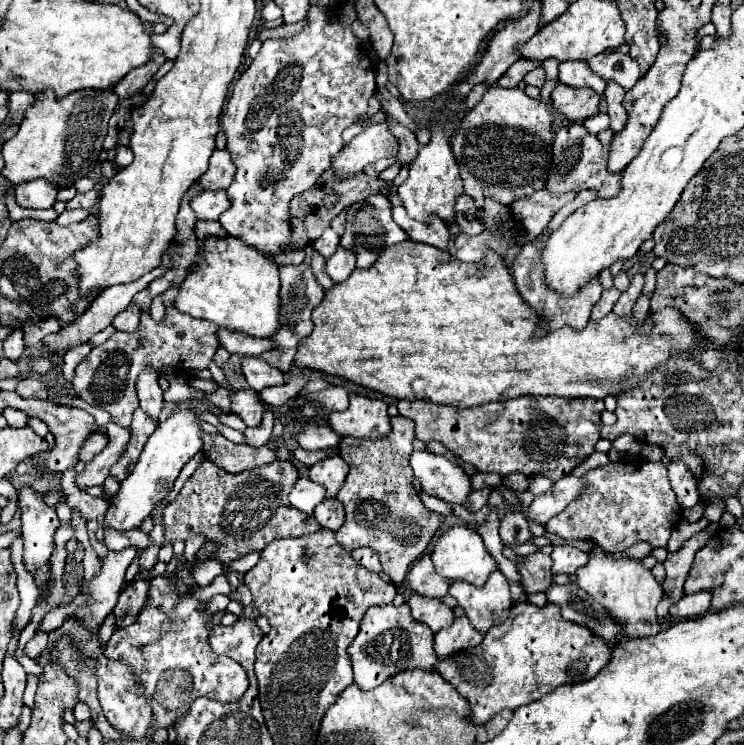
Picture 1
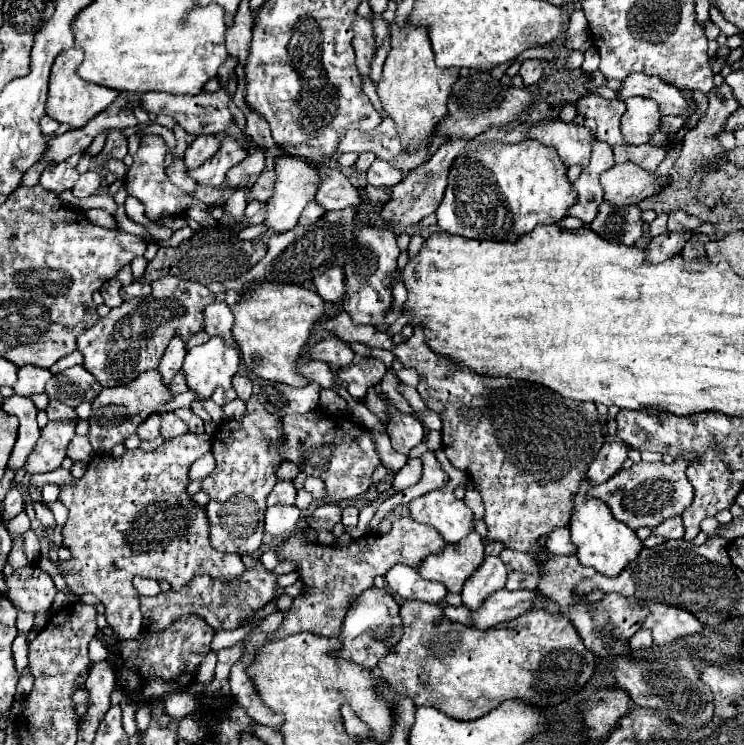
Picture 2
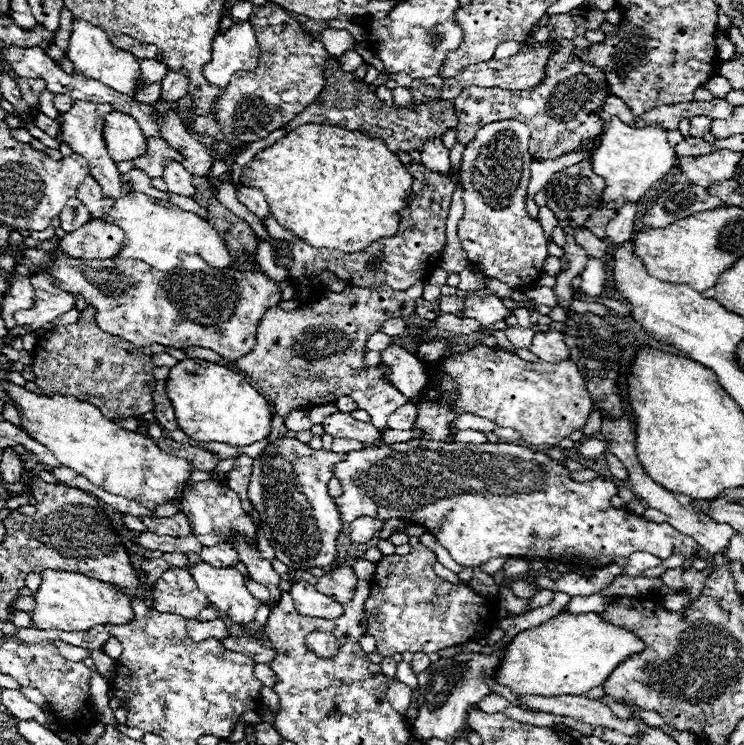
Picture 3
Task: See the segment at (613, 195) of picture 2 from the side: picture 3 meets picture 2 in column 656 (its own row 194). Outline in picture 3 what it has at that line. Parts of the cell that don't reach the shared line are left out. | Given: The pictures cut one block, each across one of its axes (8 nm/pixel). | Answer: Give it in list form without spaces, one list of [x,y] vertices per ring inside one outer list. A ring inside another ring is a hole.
[[[172,160],[164,168],[164,178],[162,180],[166,182],[168,192],[172,192],[172,194],[180,194],[180,196],[192,196],[194,194],[192,174],[176,160]]]

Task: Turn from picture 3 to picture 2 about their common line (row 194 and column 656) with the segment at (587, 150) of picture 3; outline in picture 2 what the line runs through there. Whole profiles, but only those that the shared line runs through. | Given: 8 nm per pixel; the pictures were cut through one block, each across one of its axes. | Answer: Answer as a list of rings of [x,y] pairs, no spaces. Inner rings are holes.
[[[674,516],[672,520],[664,520],[662,524],[658,524],[658,526],[654,528],[654,534],[656,534],[656,536],[664,536],[666,540],[682,538],[682,536],[684,536],[682,518],[680,518],[680,516]]]

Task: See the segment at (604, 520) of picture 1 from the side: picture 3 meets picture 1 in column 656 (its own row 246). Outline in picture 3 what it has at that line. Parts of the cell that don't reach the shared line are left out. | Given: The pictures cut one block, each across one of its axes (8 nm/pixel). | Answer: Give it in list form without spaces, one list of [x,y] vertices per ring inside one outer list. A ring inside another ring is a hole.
[[[500,120],[480,128],[462,154],[464,216],[458,222],[460,244],[476,272],[496,278],[510,288],[532,286],[548,256],[540,222],[526,214],[526,188],[532,164],[528,142],[528,126],[520,120]]]

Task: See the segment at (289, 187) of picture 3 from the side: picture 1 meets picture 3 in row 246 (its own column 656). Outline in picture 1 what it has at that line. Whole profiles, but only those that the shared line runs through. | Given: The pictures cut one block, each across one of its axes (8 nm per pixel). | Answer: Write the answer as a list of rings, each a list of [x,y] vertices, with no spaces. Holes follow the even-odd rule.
[[[404,240],[402,244],[394,244],[390,248],[386,248],[386,252],[382,252],[382,256],[366,270],[354,270],[350,274],[348,280],[340,282],[340,284],[334,284],[332,288],[326,290],[324,294],[324,300],[312,310],[312,322],[314,322],[314,330],[308,338],[304,338],[300,344],[298,344],[298,352],[296,352],[296,358],[294,358],[294,366],[298,368],[310,368],[310,370],[318,370],[322,374],[328,374],[328,376],[338,376],[338,378],[344,378],[344,380],[350,380],[358,386],[364,386],[368,390],[374,390],[374,392],[380,392],[384,396],[390,396],[394,400],[426,400],[426,402],[434,402],[434,404],[450,404],[450,406],[456,406],[456,408],[470,408],[470,406],[482,406],[482,404],[488,404],[488,402],[506,402],[508,398],[520,398],[520,396],[564,396],[564,398],[606,398],[610,394],[618,396],[620,392],[636,386],[638,382],[642,382],[658,364],[666,362],[670,354],[674,352],[682,352],[682,350],[692,350],[696,352],[698,356],[698,362],[706,368],[706,370],[714,370],[722,360],[722,352],[714,350],[706,340],[702,340],[698,334],[694,334],[694,328],[690,324],[686,324],[684,316],[676,310],[676,308],[664,308],[660,310],[658,314],[652,314],[654,318],[654,332],[650,336],[640,336],[632,324],[628,320],[632,318],[626,318],[626,320],[618,320],[616,322],[616,330],[608,330],[610,326],[606,326],[608,322],[588,322],[588,326],[584,330],[574,330],[570,326],[566,328],[560,328],[560,330],[554,330],[554,332],[548,332],[546,336],[542,338],[532,338],[536,328],[540,326],[538,324],[538,316],[532,312],[532,308],[522,300],[522,296],[518,294],[516,290],[516,284],[512,280],[512,274],[510,270],[502,264],[502,258],[500,254],[496,254],[494,250],[490,250],[484,258],[484,266],[486,268],[478,268],[478,264],[464,264],[464,262],[458,262],[454,256],[450,256],[448,252],[444,250],[438,250],[434,246],[426,246],[426,244],[420,244],[420,242],[414,242],[414,240]]]

